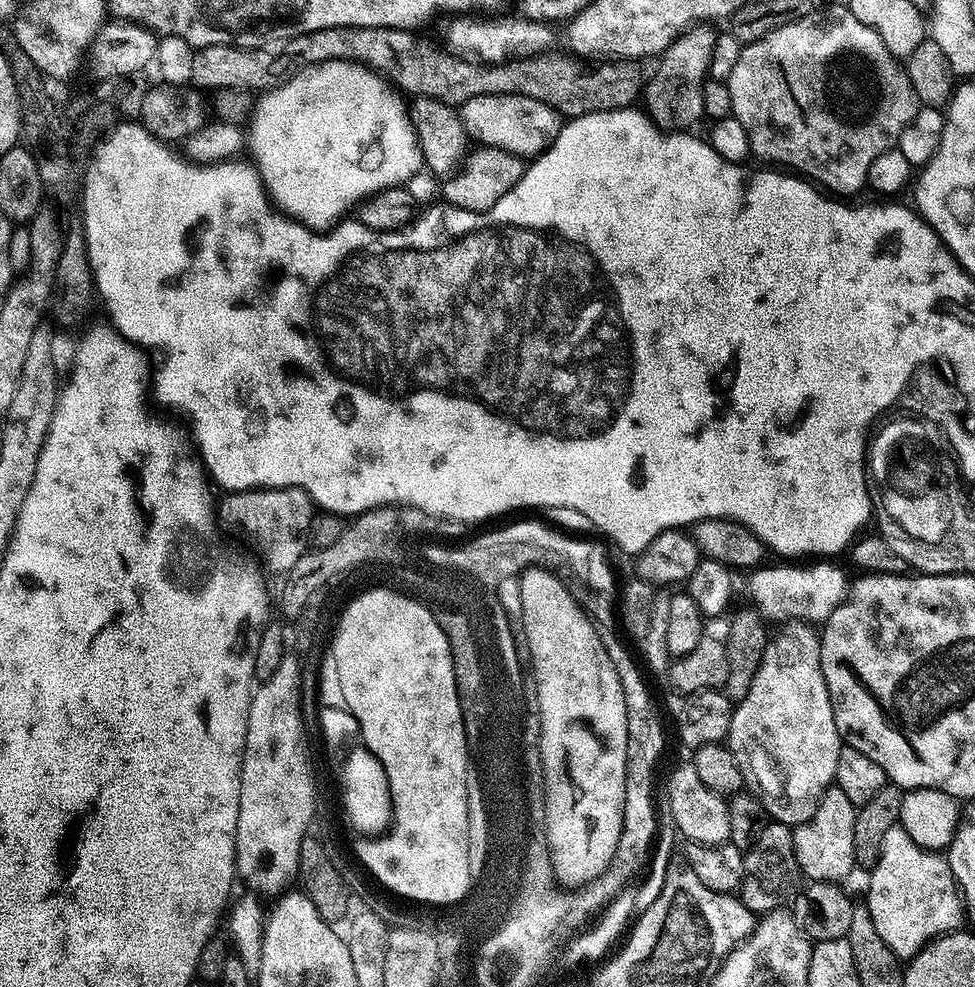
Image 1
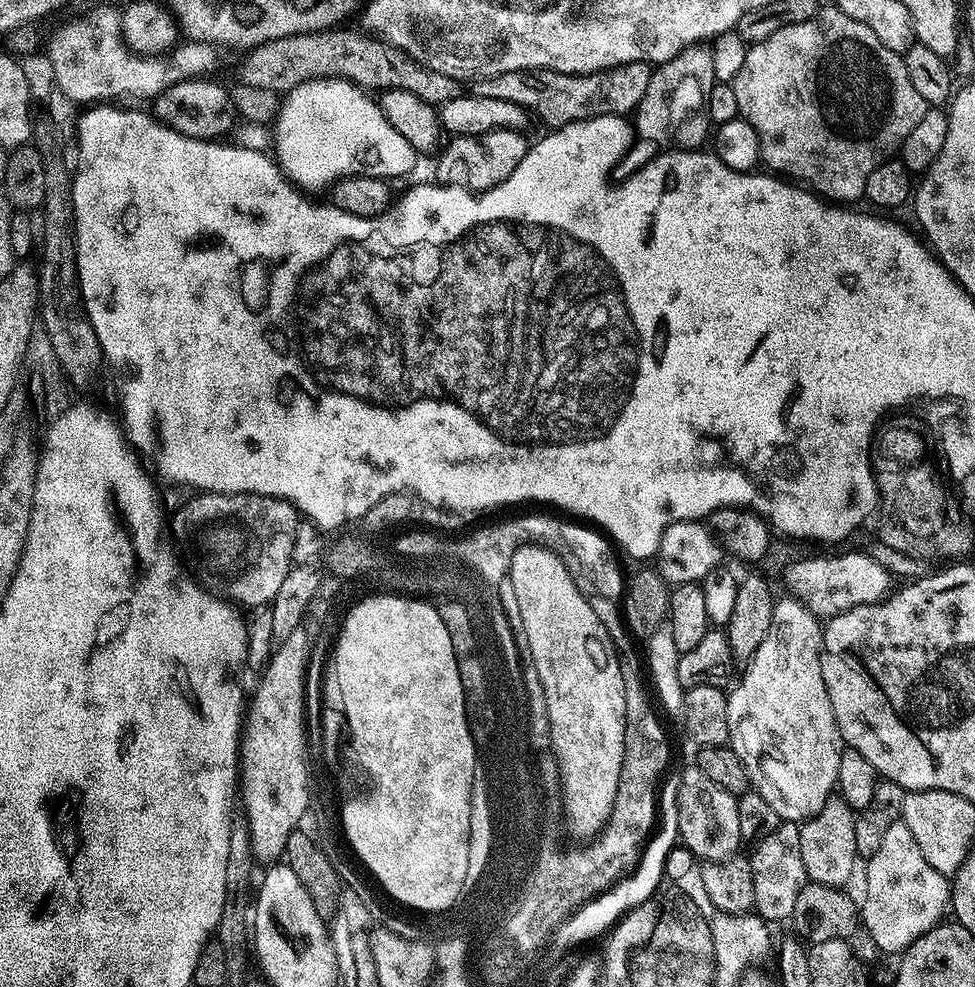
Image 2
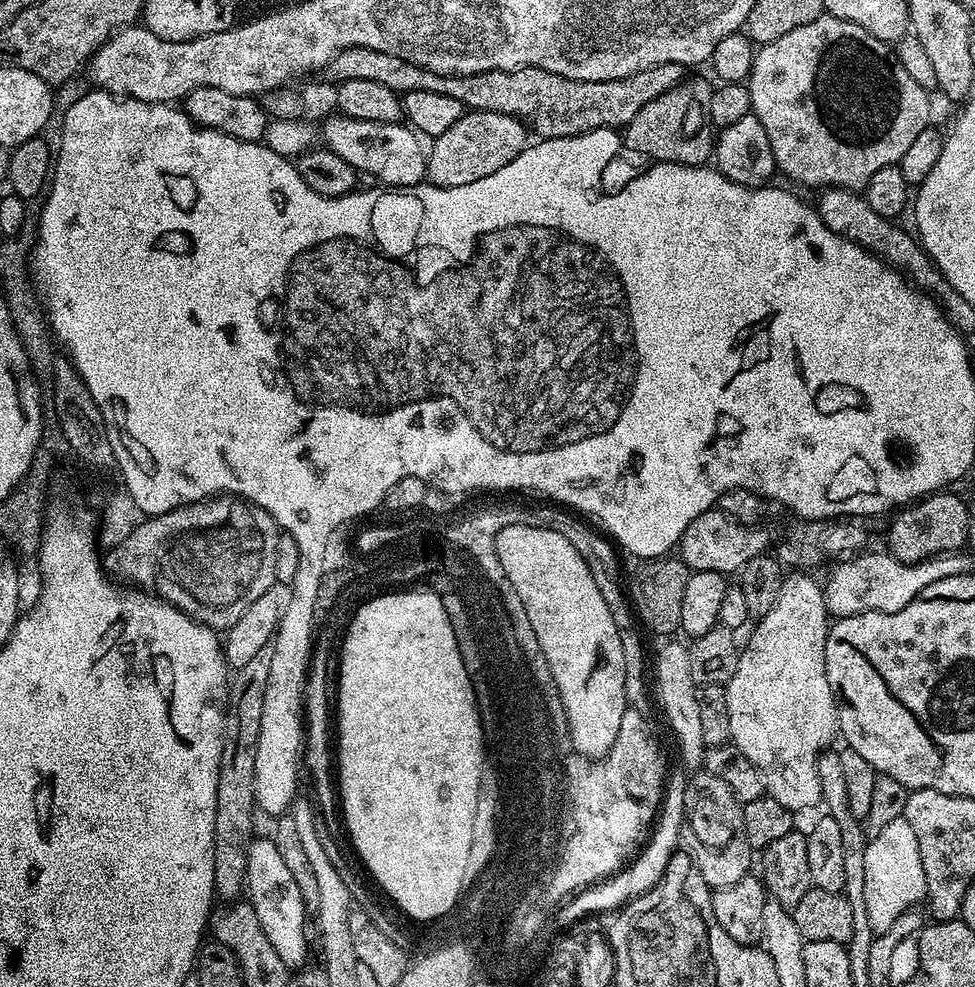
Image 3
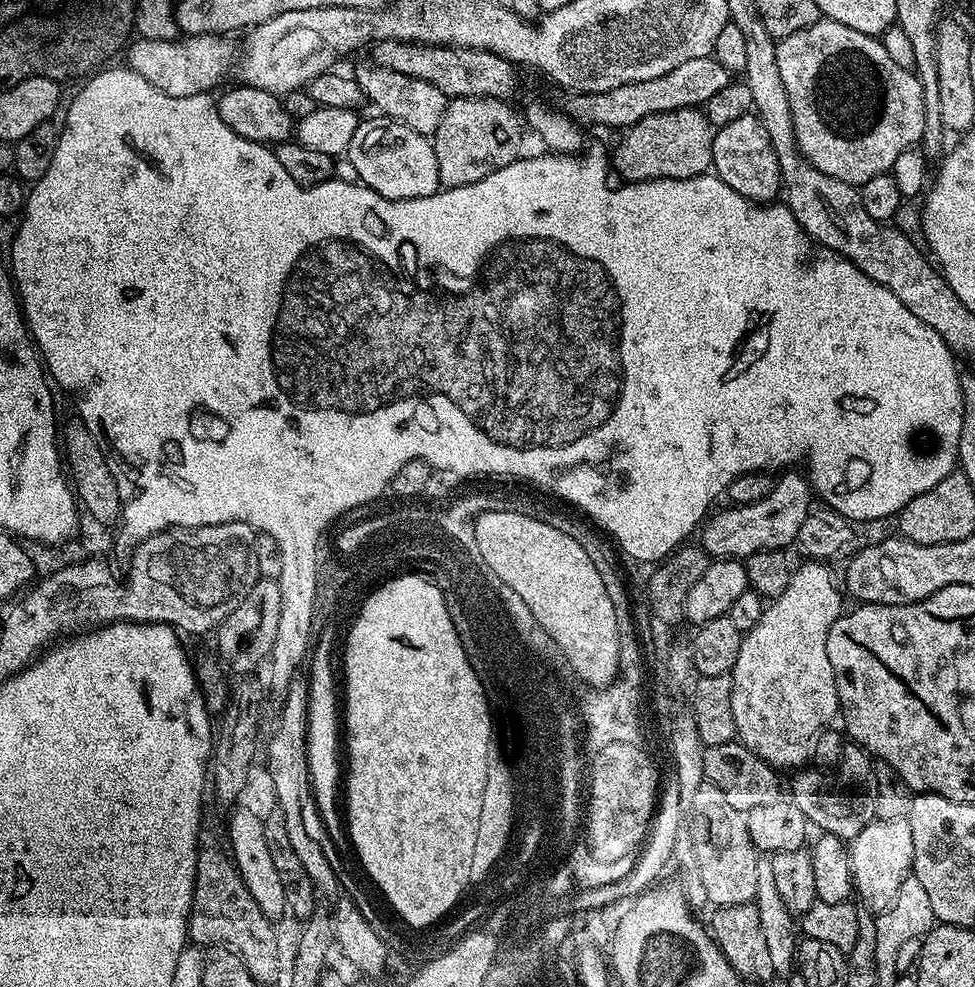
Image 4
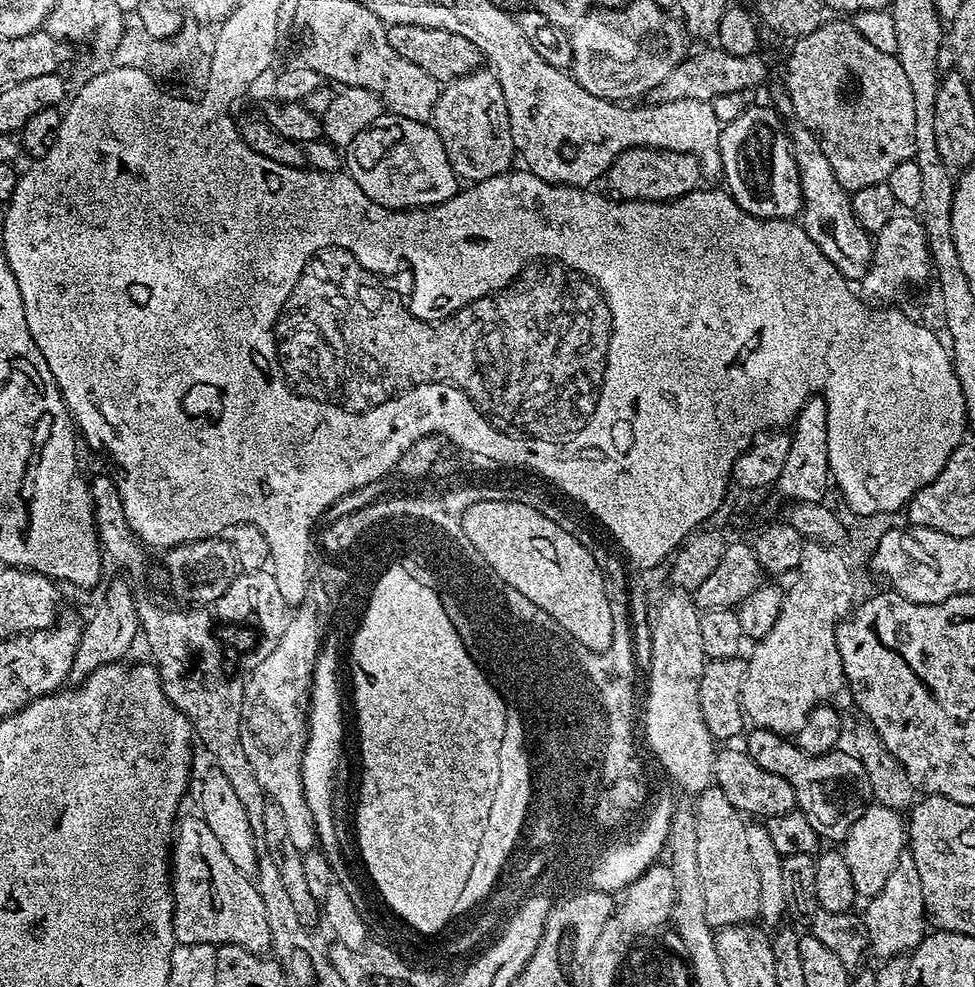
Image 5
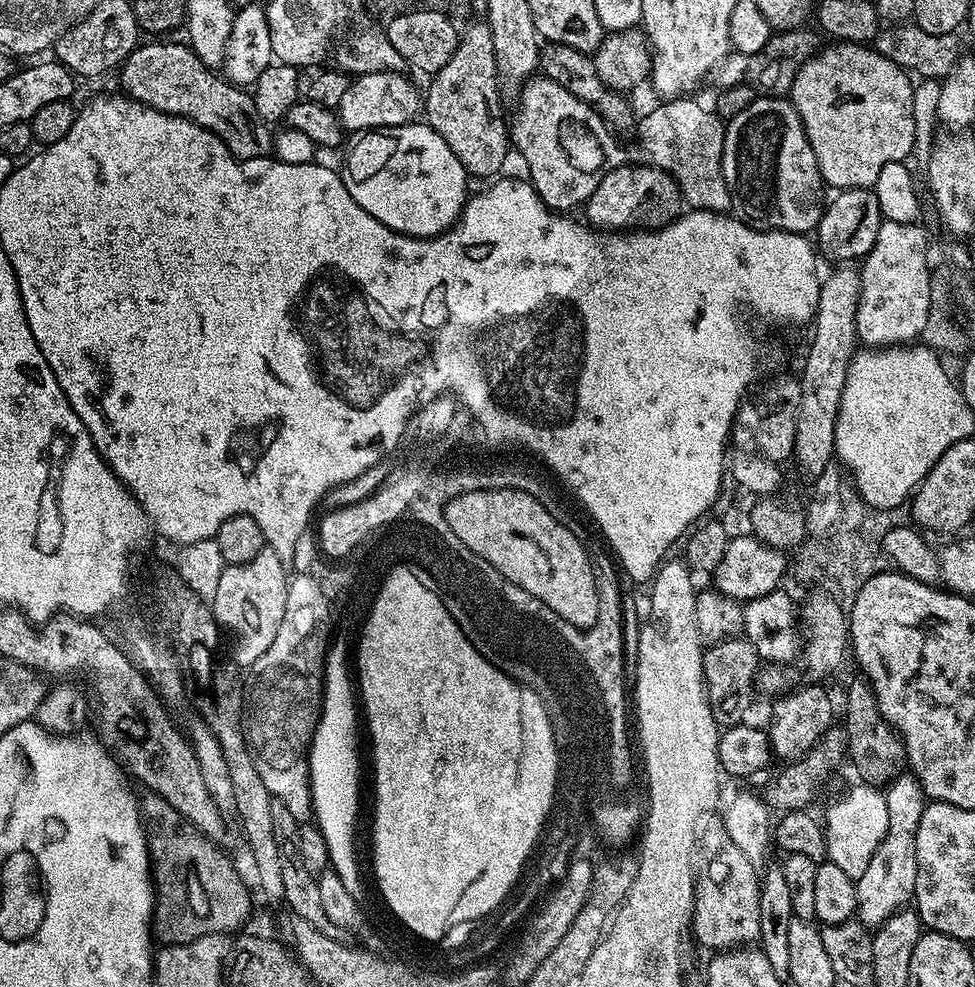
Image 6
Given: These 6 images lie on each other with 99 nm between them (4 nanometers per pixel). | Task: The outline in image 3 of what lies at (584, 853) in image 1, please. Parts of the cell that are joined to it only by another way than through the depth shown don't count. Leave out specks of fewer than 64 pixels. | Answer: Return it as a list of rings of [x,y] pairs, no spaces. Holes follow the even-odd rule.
[[[522,524],[508,525],[497,534],[496,557],[504,577],[516,592],[516,599],[522,602],[526,610],[526,618],[530,618],[530,626],[538,638],[538,648],[544,655],[546,671],[556,683],[556,693],[568,720],[572,748],[594,754],[610,750],[625,727],[626,713],[629,711],[626,662],[623,660],[618,626],[615,625],[610,607],[591,577],[590,566],[583,561],[578,550],[554,529]]]

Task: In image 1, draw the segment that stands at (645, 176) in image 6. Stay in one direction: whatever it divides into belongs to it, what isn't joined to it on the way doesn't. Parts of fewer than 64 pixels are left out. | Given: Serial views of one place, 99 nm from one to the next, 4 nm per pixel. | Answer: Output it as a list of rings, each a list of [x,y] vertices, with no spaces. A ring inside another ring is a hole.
[[[712,26],[689,28],[679,36],[659,57],[656,73],[646,80],[642,92],[642,104],[646,115],[656,128],[666,133],[683,133],[692,130],[704,115],[704,84],[710,79],[710,54],[714,54],[714,42],[718,35]]]

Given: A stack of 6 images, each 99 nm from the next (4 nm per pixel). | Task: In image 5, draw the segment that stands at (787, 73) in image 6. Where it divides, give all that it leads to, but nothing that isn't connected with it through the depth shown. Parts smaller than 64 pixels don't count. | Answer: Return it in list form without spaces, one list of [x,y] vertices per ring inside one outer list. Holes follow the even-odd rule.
[[[718,46],[711,47],[685,56],[681,64],[674,66],[674,70],[670,70],[670,74],[658,82],[658,86],[646,93],[647,99],[654,104],[678,102],[681,98],[698,98],[710,102],[722,94],[735,94],[737,90],[759,89],[759,84],[764,80],[763,55],[738,56],[726,54],[726,50]]]

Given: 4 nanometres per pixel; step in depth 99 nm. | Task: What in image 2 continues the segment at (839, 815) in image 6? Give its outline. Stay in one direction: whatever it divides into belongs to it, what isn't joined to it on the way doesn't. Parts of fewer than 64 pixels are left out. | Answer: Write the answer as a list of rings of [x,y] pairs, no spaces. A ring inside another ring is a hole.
[[[903,822],[886,830],[882,846],[873,856],[867,857],[868,877],[864,880],[862,900],[862,928],[884,952],[903,953],[922,934],[945,919],[950,908],[950,882],[918,850],[914,834]]]

